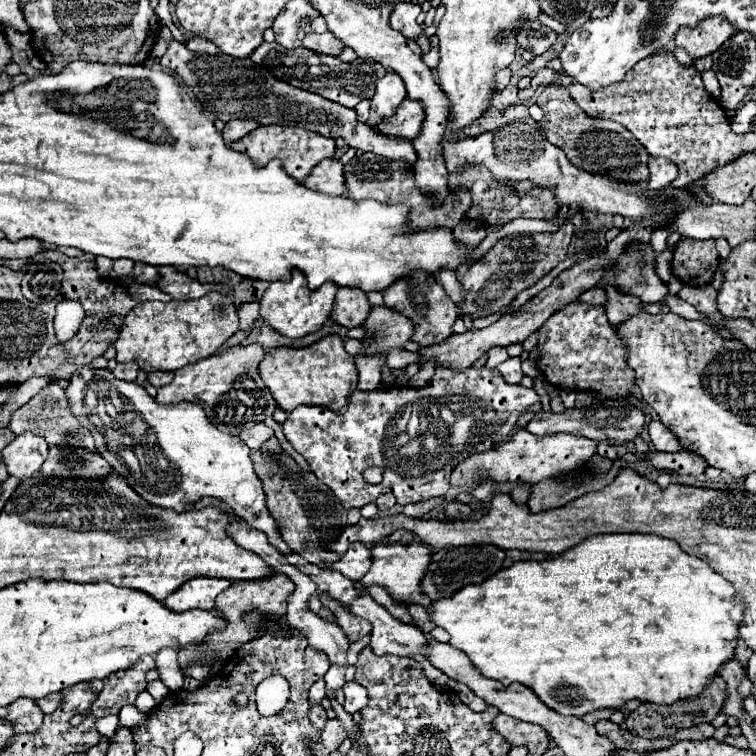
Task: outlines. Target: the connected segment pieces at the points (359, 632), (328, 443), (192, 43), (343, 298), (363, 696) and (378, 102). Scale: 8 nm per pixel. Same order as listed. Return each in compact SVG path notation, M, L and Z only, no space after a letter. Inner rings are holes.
M333 602L331 610L333 610L333 614L337 616L337 624L341 626L341 630L345 632L345 636L349 638L349 642L357 642L359 638L369 636L371 624L369 624L367 620L353 616L349 610L345 610L345 608L343 608L341 604L337 604L337 602Z
M437 366L435 376L423 388L411 386L385 386L371 392L355 390L349 398L349 404L343 412L333 412L331 408L321 406L299 406L289 412L287 420L283 422L285 438L291 446L309 462L313 474L327 484L333 494L341 500L343 508L361 508L369 502L375 502L377 496L393 492L397 504L405 506L409 502L427 500L433 496L443 496L449 490L449 474L457 464L467 460L473 454L481 454L503 442L509 432L513 430L517 418L539 402L539 394L533 388L525 388L521 384L507 384L505 378L499 374L497 368L475 368L469 366L465 370ZM441 418L457 418L451 426L479 426L479 432L473 434L467 442L455 442L449 428ZM369 466L383 468L383 482L381 484L367 484L363 472Z
M193 38L193 40L189 40L187 48L195 50L195 52L201 52L201 54L221 54L221 50L211 40L205 40L205 38Z
M339 288L337 296L335 296L335 306L333 306L331 318L345 328L355 328L355 326L363 324L369 308L371 308L371 304L363 290Z
M347 682L343 686L343 694L345 694L345 702L343 702L343 708L349 712L349 714L355 714L359 712L365 704L367 704L367 692L361 684L357 682Z
M389 72L377 84L377 90L375 90L373 98L371 98L371 110L379 118L391 118L405 96L407 94L405 94L403 80L397 74Z

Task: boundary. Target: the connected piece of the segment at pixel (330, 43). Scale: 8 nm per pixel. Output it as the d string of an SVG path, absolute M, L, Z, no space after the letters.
M311 32L303 38L303 46L317 54L331 54L331 56L339 56L339 52L345 48L343 42L335 38L331 32L325 32L325 34Z

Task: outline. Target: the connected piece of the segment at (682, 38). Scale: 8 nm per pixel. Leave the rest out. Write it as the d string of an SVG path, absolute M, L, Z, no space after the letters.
M711 16L699 24L699 28L683 28L683 32L677 32L675 44L677 48L687 50L687 54L697 60L711 56L725 40L729 40L735 34L735 28L723 16Z

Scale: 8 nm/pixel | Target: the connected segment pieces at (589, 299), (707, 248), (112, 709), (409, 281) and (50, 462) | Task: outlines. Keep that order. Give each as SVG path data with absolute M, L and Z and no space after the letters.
M595 286L587 292L583 292L577 302L585 302L585 304L605 304L605 290L601 286Z
M681 238L673 248L671 272L687 286L711 284L719 268L719 252L715 240Z
M143 656L131 668L107 676L103 680L103 690L99 692L97 700L91 704L89 714L101 718L107 714L119 714L119 710L125 704L135 704L139 692L147 688L145 674L151 668L155 668L155 658Z
M415 270L409 276L403 276L403 278L395 280L391 286L387 286L383 290L383 298L385 298L385 304L389 308L399 310L399 312L407 314L413 320L413 324L415 324L415 342L419 342L421 346L439 344L439 342L447 340L447 336L453 334L451 326L453 326L455 318L459 316L457 306L451 302L451 298L445 294L443 286L429 272Z
M51 446L49 456L41 466L43 476L105 480L113 472L111 464L99 452L83 446Z

